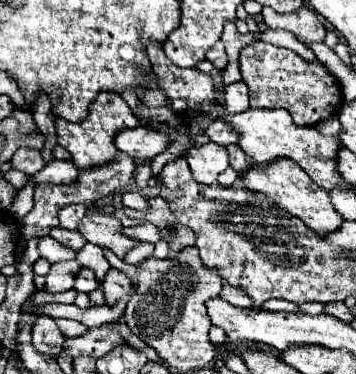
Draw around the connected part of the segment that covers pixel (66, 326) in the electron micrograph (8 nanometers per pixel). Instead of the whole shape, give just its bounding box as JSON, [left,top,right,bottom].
[55,318,89,338]

